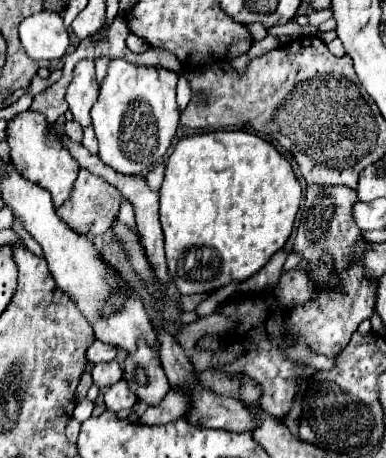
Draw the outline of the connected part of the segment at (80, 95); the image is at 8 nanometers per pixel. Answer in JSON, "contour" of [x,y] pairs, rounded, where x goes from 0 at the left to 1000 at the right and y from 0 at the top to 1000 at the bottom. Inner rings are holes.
{"contour":[[[238,131],[202,135],[192,148],[192,175],[171,197],[171,223],[181,231],[181,245],[192,249],[192,262],[207,266],[218,279],[238,275],[233,240],[254,218],[254,205],[259,192],[244,166],[244,135]]]}

